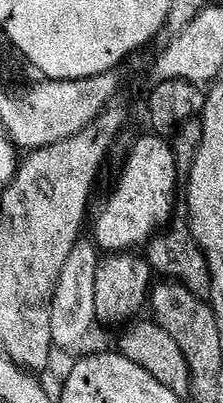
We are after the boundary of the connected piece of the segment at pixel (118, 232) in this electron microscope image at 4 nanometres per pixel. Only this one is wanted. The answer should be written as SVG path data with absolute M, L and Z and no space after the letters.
M147 132L128 150L124 158L124 167L120 170L120 179L108 198L108 203L100 210L96 218L96 238L94 242L101 251L110 254L132 252L137 248L147 247L148 243L173 221L172 209L176 206L176 181L181 181L182 170L176 165L176 157L172 151L172 143L167 137L155 132Z

